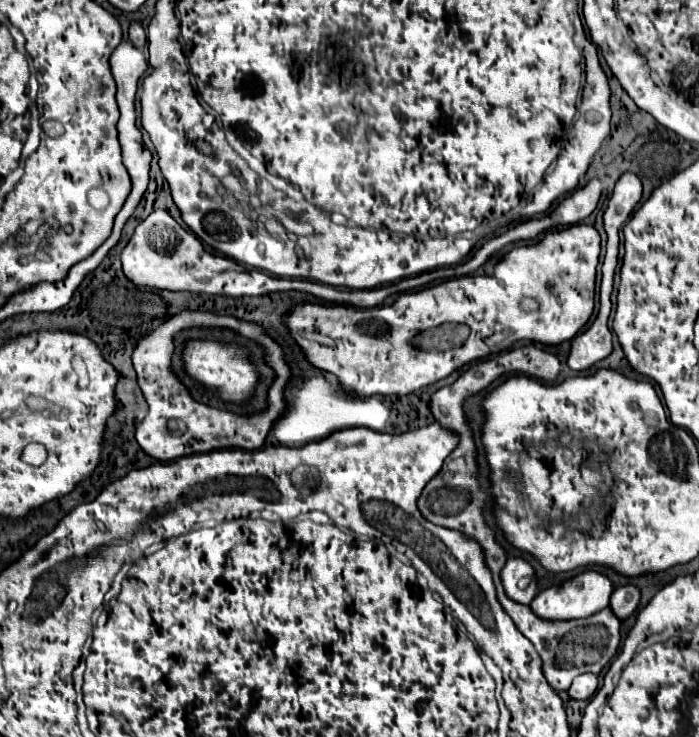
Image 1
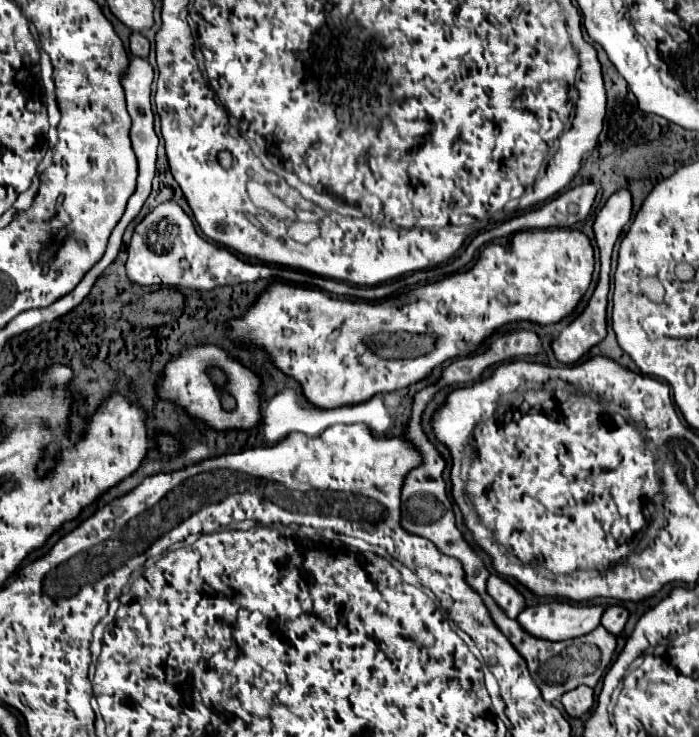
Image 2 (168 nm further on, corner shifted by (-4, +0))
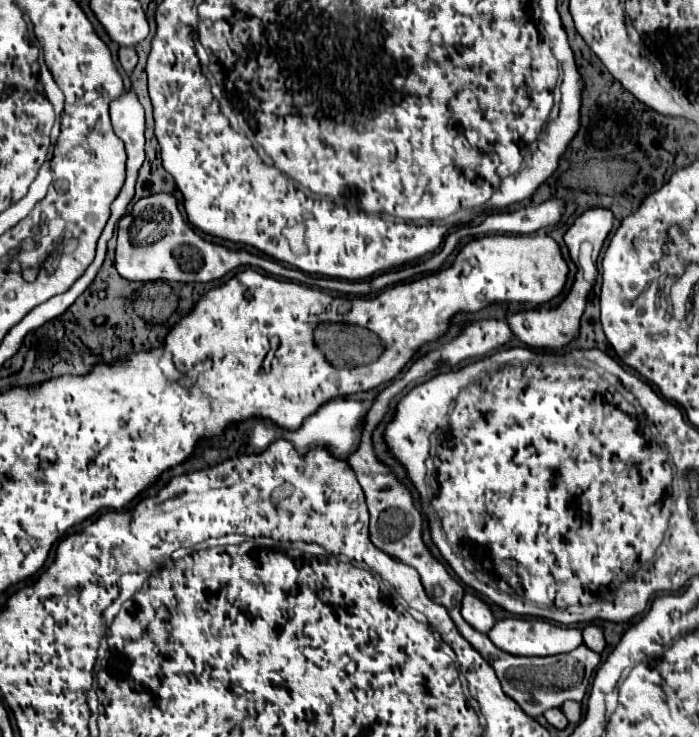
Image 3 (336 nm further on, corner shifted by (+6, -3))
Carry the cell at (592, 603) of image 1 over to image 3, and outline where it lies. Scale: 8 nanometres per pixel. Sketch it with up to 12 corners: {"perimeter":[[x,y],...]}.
{"perimeter":[[545,619],[497,621],[487,635],[511,655],[561,655],[579,629]]}

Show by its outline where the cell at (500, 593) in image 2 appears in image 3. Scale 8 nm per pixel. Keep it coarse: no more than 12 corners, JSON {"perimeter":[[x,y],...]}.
{"perimeter":[[471,591],[463,595],[461,615],[487,633],[495,619],[485,601]]}

